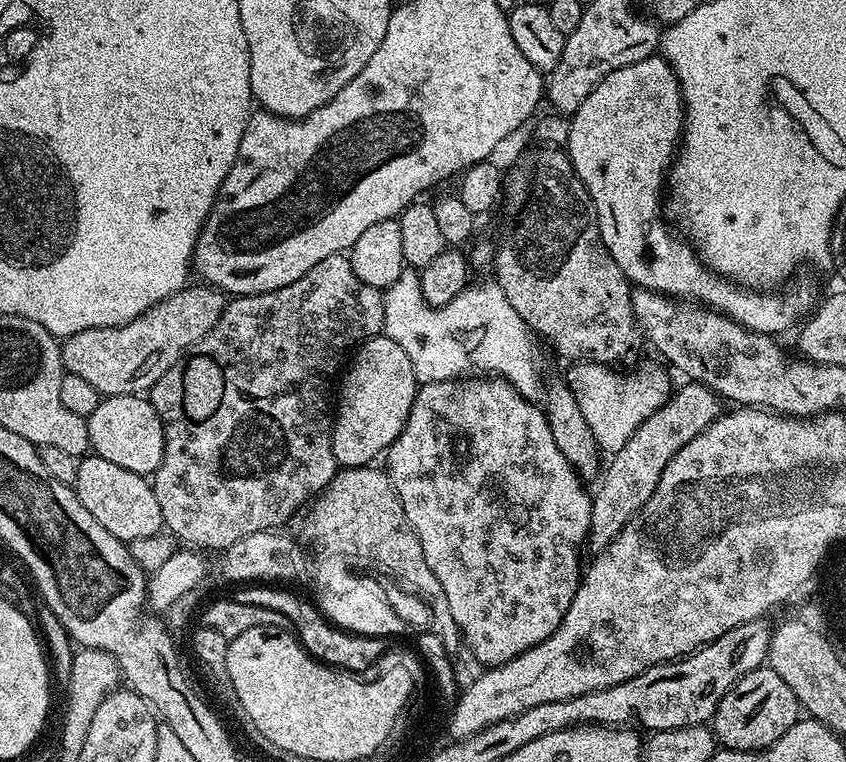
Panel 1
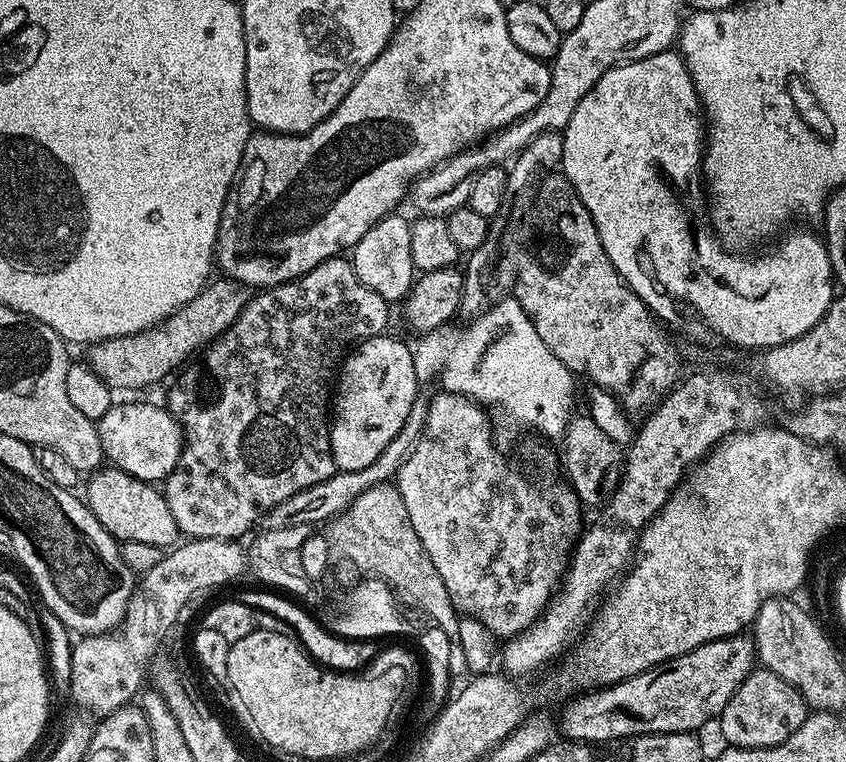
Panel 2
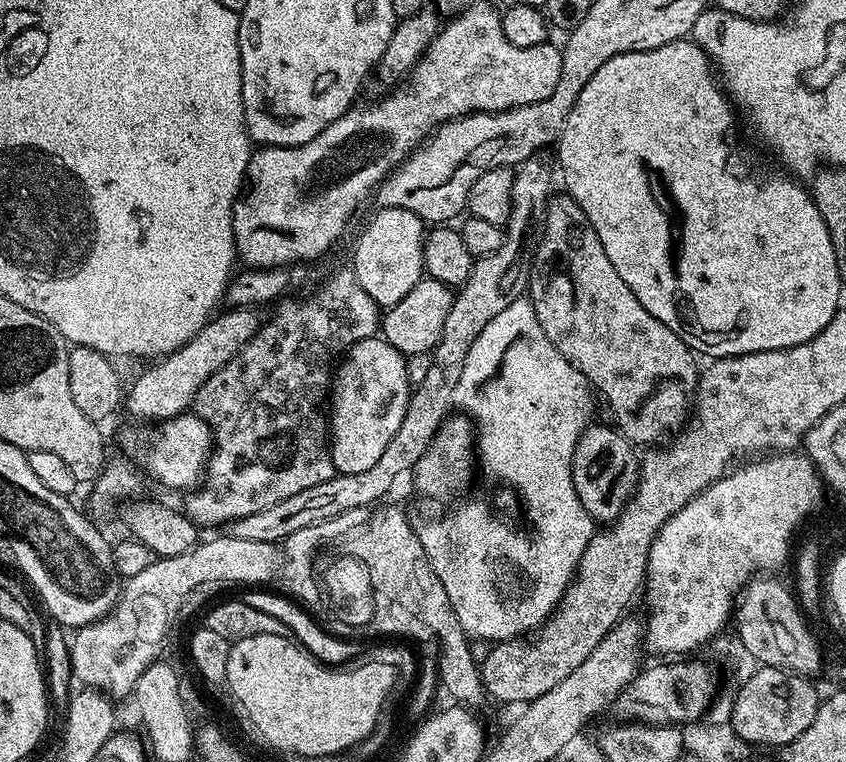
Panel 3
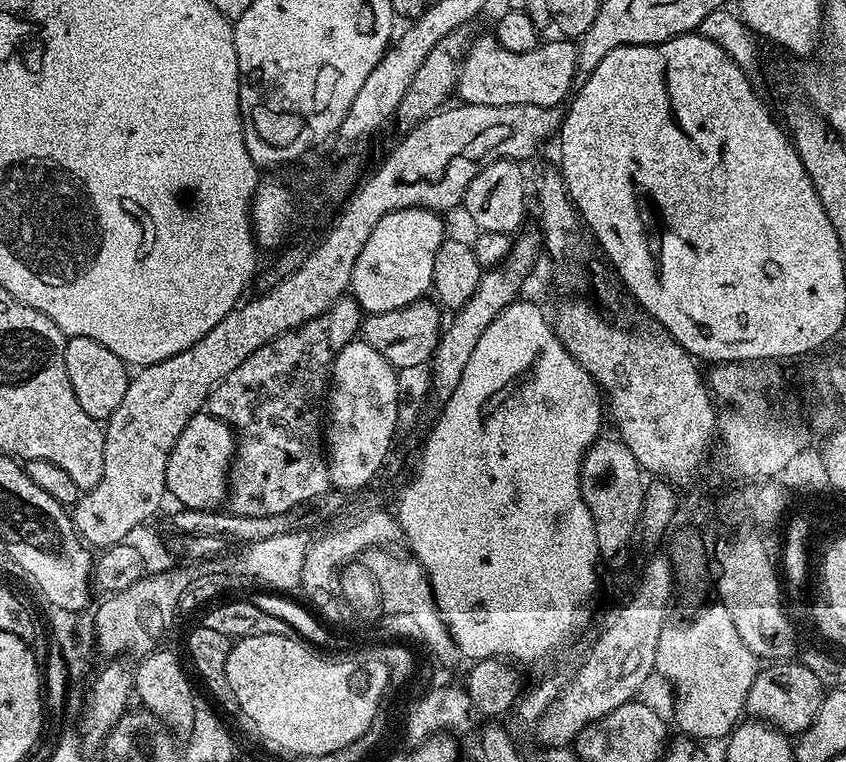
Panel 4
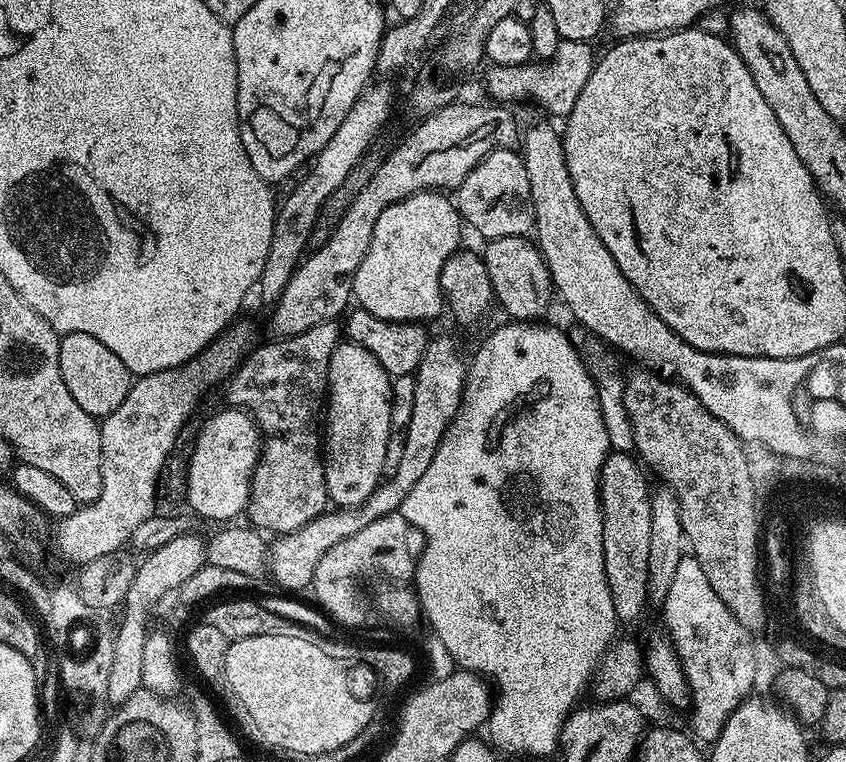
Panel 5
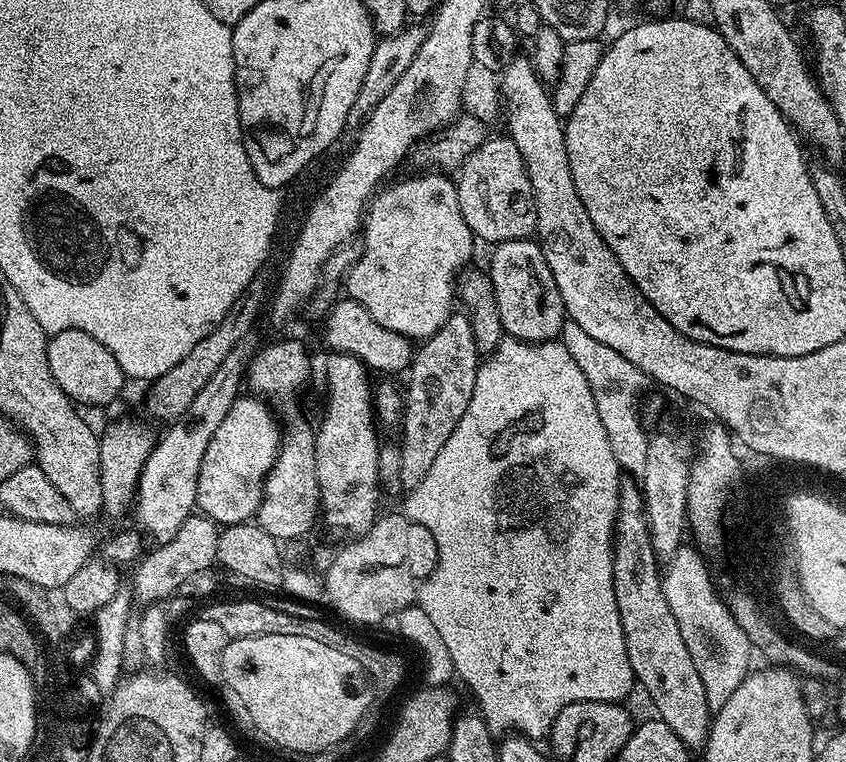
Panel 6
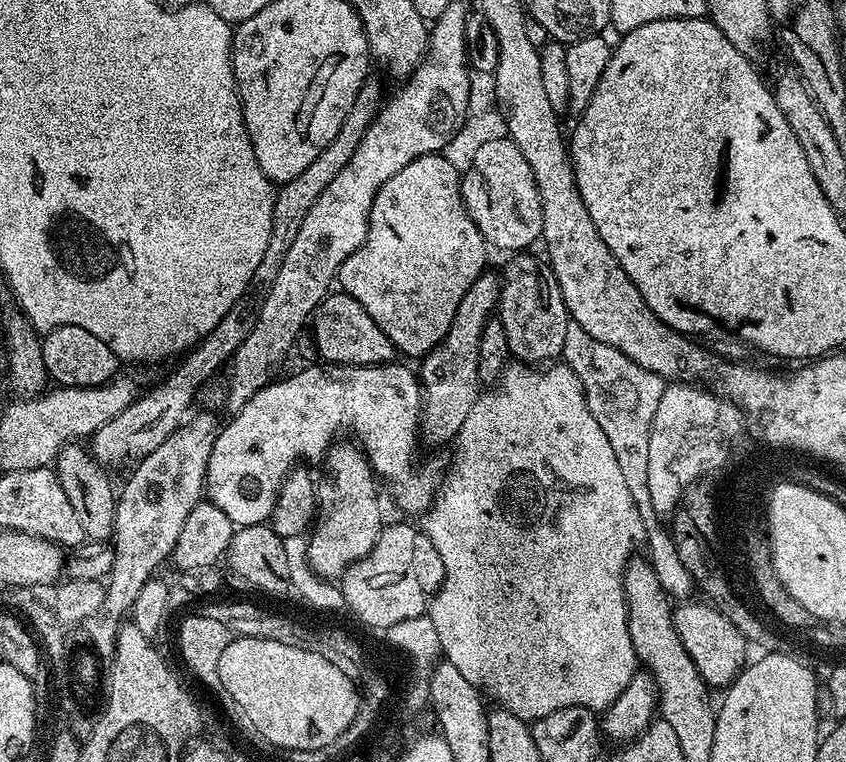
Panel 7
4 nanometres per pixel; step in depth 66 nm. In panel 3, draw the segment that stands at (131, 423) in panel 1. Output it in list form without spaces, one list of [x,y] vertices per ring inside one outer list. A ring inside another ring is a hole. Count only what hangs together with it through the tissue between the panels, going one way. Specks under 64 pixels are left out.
[[[181,414],[173,416],[170,420],[157,423],[151,432],[151,427],[144,426],[137,436],[128,440],[127,455],[135,460],[145,473],[149,472],[160,484],[168,488],[184,488],[192,490],[201,483],[206,472],[208,457],[212,451],[212,431],[206,426],[206,422],[195,414]]]

